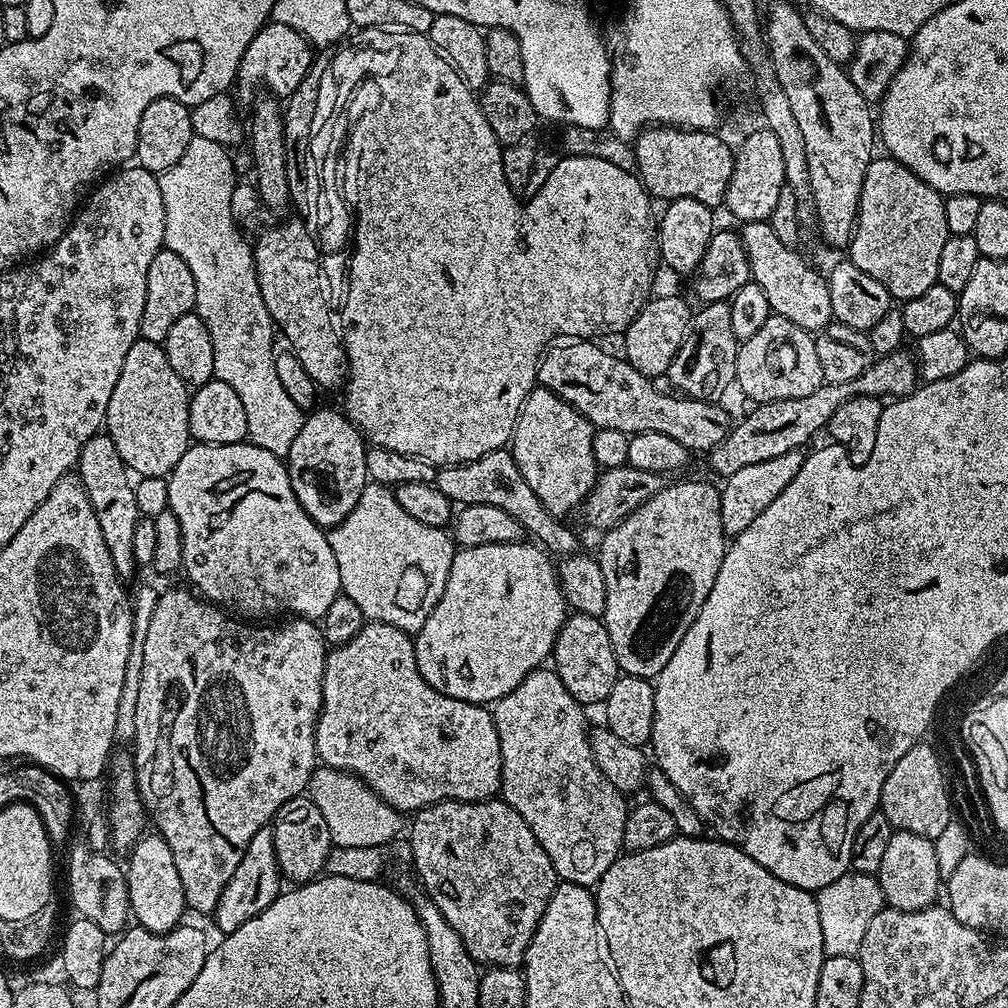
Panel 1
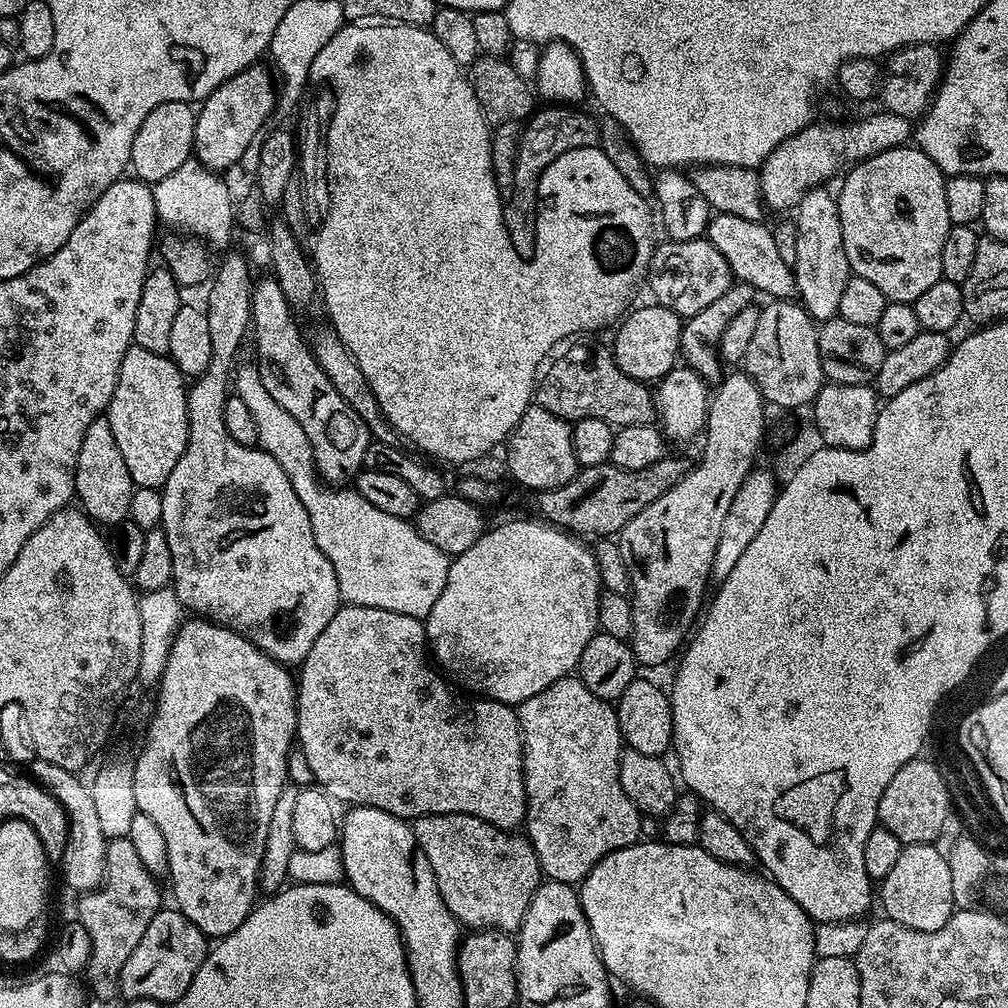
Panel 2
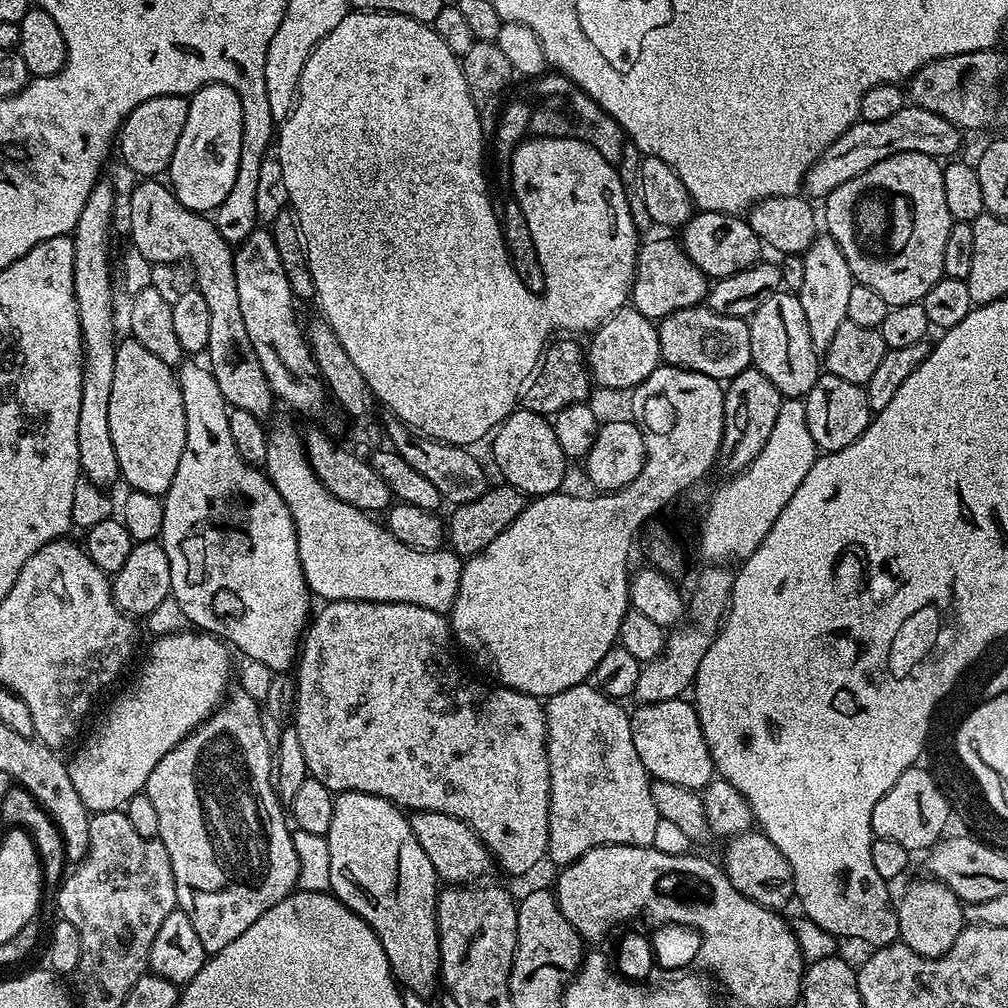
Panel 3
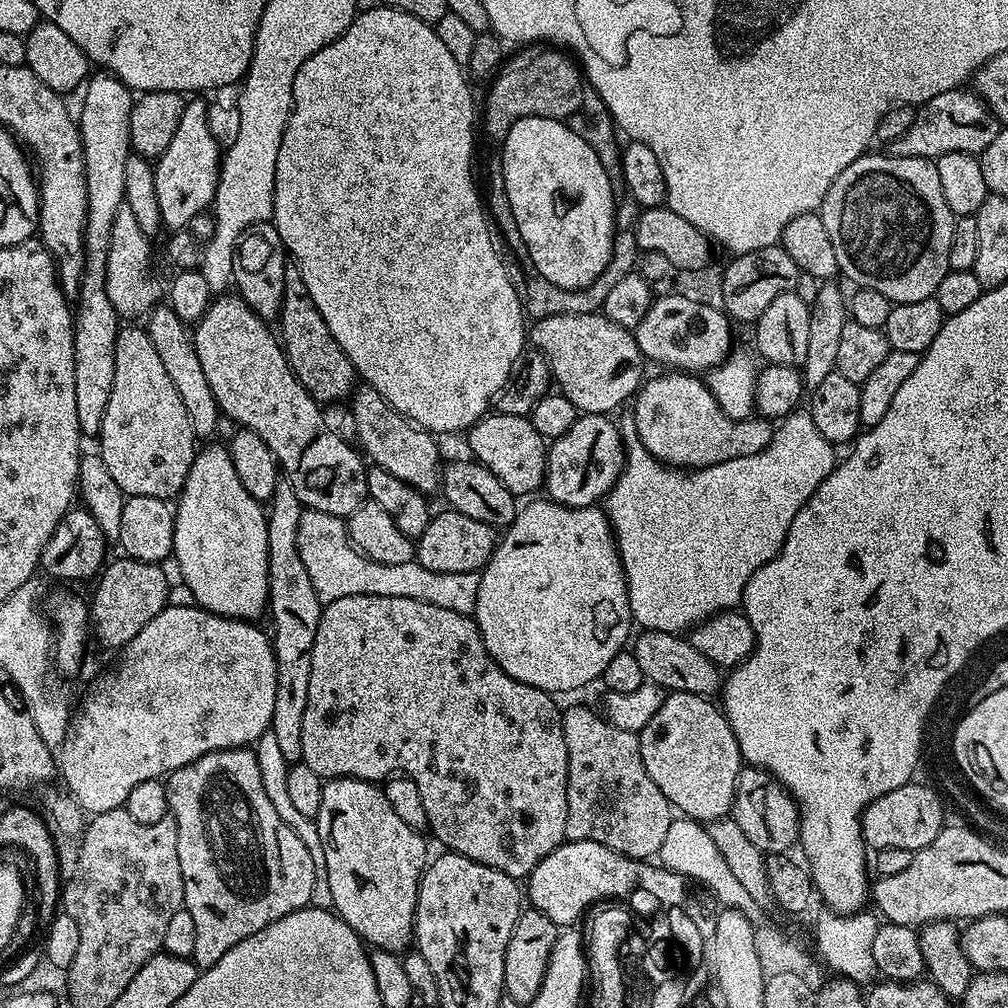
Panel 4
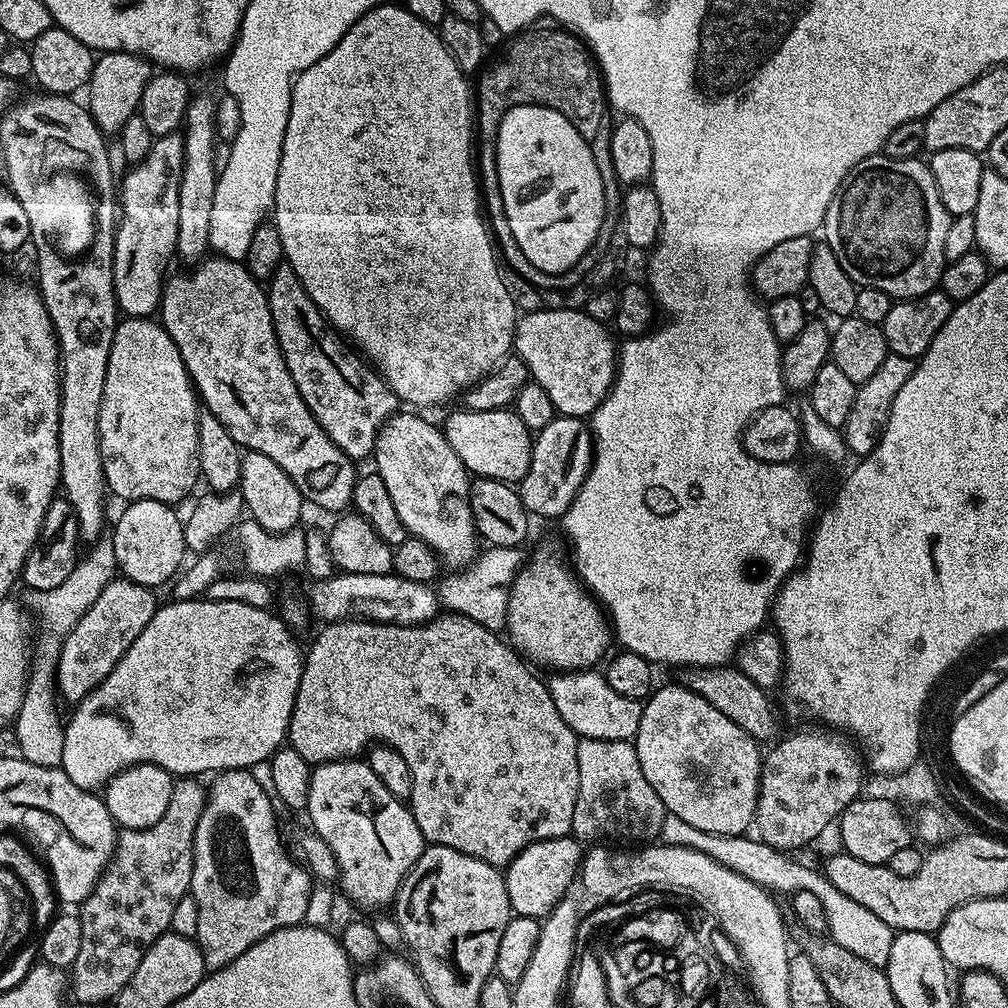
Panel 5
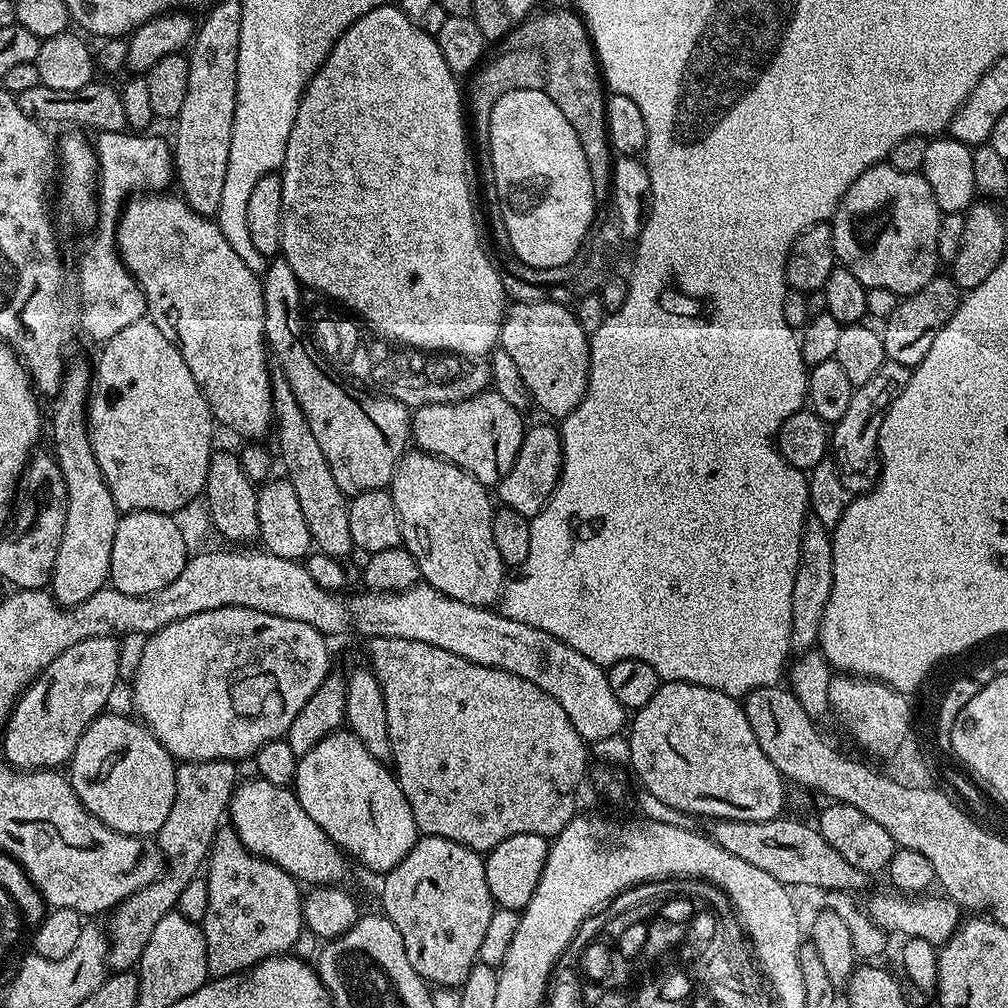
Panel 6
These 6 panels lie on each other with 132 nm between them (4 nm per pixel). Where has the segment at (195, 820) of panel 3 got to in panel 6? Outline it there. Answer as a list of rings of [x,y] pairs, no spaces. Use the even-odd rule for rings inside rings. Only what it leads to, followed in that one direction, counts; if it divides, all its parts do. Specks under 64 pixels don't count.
[[[231,826],[221,827],[217,832],[212,843],[212,851],[206,861],[206,872],[207,868],[210,906],[206,906],[206,918],[202,927],[206,938],[209,977],[244,972],[272,956],[282,956],[293,951],[298,936],[305,927],[302,888],[292,875],[260,856],[252,855],[238,838],[235,828]]]

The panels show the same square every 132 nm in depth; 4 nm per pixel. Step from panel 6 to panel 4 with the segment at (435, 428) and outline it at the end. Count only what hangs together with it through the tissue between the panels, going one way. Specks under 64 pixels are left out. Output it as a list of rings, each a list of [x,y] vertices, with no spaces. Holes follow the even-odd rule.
[[[485,414],[473,428],[466,433],[468,448],[477,464],[486,466],[510,490],[512,495],[523,498],[527,492],[541,491],[544,482],[544,471],[548,461],[548,449],[544,437],[534,430],[528,416],[501,416]]]

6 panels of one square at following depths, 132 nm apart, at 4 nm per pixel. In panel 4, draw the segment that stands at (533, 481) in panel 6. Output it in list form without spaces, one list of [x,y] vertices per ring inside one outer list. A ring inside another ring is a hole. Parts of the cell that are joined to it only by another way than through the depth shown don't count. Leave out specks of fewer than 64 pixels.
[[[598,412],[577,415],[574,426],[547,445],[548,461],[542,488],[553,504],[561,504],[567,508],[590,508],[599,505],[616,485],[624,469],[624,440],[620,436],[619,423],[612,419],[611,415]]]

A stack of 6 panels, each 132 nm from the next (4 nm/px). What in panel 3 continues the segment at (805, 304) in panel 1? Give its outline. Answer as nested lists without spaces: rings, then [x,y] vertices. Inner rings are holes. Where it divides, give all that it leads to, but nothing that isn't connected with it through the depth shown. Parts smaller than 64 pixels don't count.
[[[697,211],[688,223],[683,225],[683,232],[684,253],[698,266],[698,270],[702,270],[709,278],[729,276],[738,270],[746,270],[761,259],[760,239],[756,237],[754,230],[743,215],[730,212]]]

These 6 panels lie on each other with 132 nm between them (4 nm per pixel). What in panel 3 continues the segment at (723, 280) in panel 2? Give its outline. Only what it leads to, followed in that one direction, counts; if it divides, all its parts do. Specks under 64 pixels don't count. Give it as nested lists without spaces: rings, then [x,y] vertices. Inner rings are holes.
[[[652,240],[649,244],[641,243],[636,254],[636,281],[632,283],[631,307],[638,309],[647,320],[659,322],[664,317],[674,314],[674,310],[695,308],[707,297],[710,287],[709,277],[694,264],[684,253],[683,247],[672,240]]]

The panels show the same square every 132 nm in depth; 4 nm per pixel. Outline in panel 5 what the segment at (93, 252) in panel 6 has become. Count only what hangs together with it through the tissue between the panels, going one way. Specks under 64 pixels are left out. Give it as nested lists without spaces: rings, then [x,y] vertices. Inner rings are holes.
[[[180,132],[157,136],[150,150],[139,164],[128,168],[118,184],[118,212],[122,219],[116,229],[116,241],[112,247],[112,289],[116,295],[116,307],[125,317],[148,318],[159,309],[160,296],[164,292],[168,259],[176,256],[178,242],[178,186],[180,171],[184,165],[184,138]]]

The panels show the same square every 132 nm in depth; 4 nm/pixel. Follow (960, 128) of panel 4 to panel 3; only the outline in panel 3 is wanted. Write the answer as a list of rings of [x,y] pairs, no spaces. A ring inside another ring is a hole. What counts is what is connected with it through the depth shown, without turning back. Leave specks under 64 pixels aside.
[[[905,106],[902,110],[898,110],[898,114],[886,118],[886,122],[860,120],[848,127],[846,134],[839,136],[817,158],[816,163],[804,177],[803,191],[812,198],[817,198],[816,196],[826,198],[834,189],[842,186],[842,182],[850,182],[850,178],[858,178],[858,174],[870,170],[870,166],[898,154],[913,152],[933,158],[955,157],[959,153],[956,151],[960,148],[960,136],[962,136],[961,129],[955,124],[930,110],[915,106]]]

